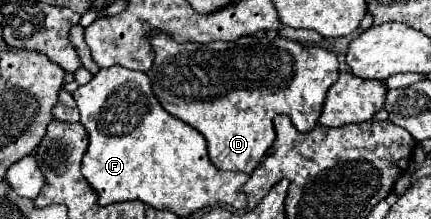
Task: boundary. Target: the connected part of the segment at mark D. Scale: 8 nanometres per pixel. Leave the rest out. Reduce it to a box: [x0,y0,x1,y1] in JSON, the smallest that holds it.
[147,30,339,174]

